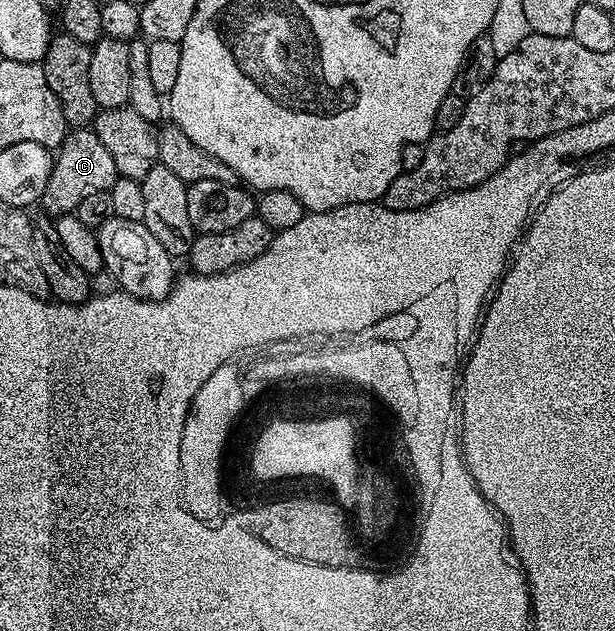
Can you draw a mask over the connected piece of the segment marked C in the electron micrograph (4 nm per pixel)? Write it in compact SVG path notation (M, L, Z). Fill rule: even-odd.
M73 128L55 154L42 208L49 215L71 213L83 206L91 193L96 193L99 189L111 190L117 176L114 159L110 156L110 151L106 151L102 139L98 139L98 135L91 128Z

